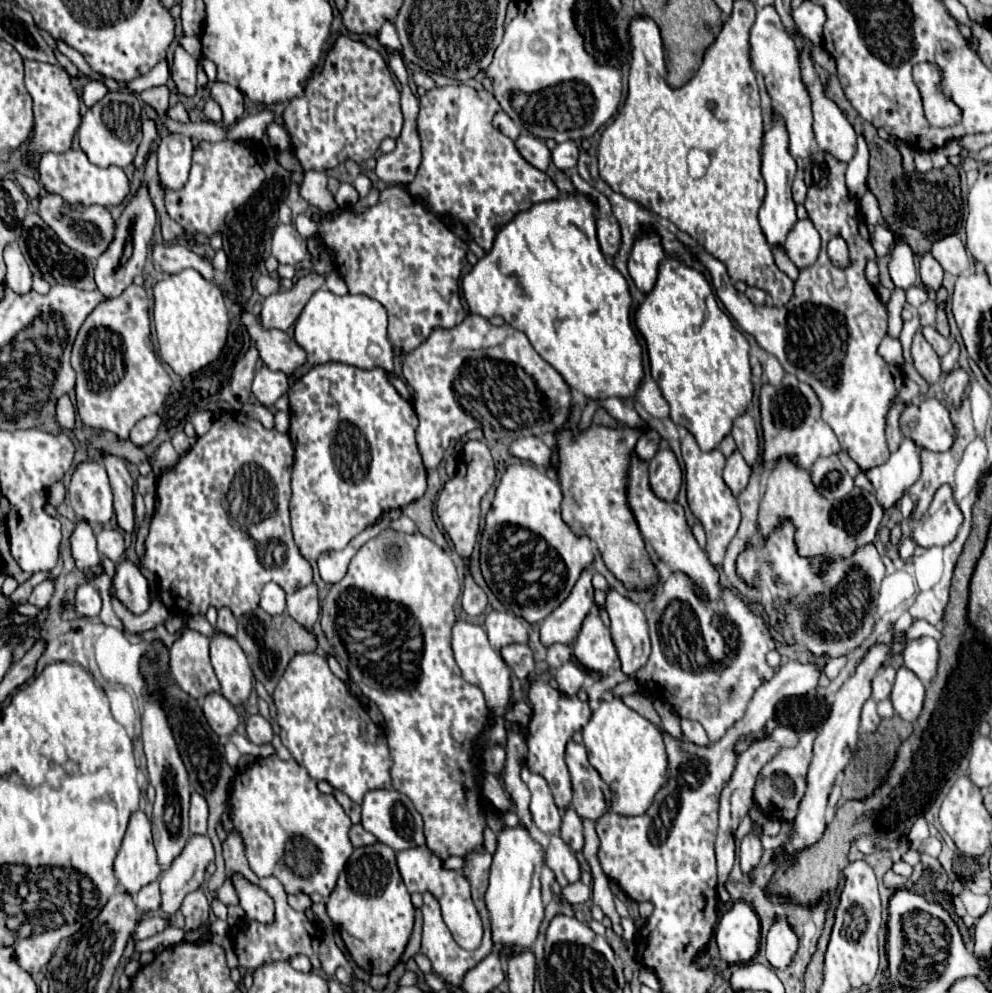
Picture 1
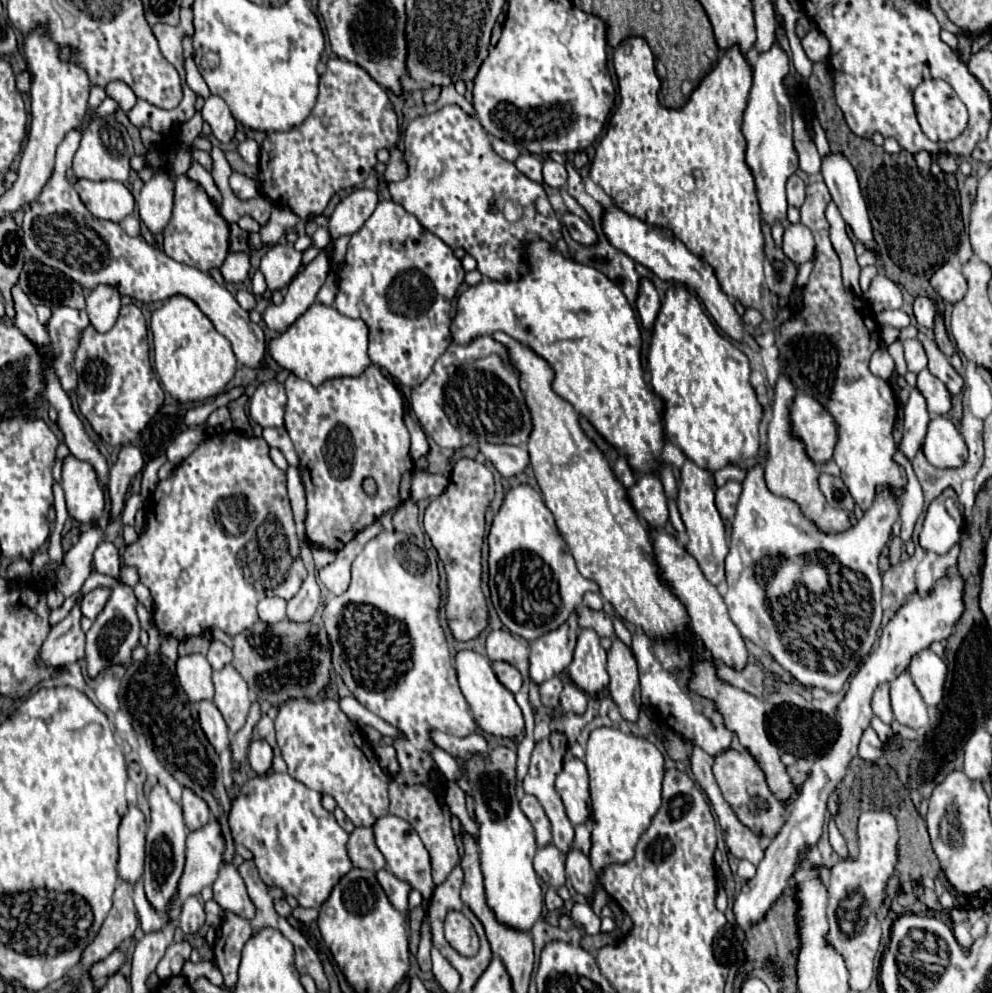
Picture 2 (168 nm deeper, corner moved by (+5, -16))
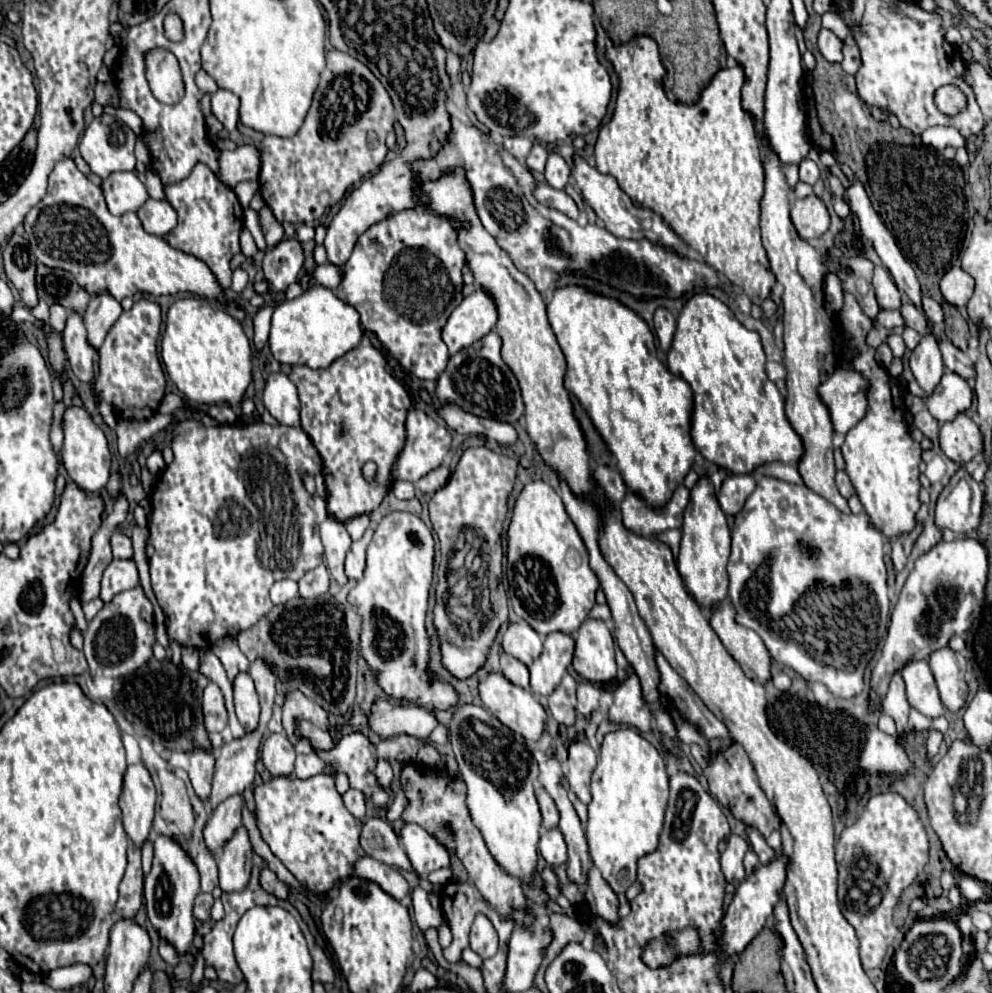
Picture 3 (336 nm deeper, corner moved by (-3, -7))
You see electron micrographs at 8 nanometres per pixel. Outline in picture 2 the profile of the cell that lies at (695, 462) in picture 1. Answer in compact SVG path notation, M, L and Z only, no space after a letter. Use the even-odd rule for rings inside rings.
M686 460L686 464L682 466L682 476L680 476L680 486L678 486L678 510L680 510L680 516L688 534L686 552L698 562L704 576L714 586L718 586L724 580L722 560L726 558L728 542L726 542L724 522L714 506L714 492L716 492L716 484L714 484L712 472L698 468L692 460Z

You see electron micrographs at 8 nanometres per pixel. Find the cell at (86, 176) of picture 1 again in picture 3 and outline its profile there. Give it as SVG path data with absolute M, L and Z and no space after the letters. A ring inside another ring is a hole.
M134 171L112 173L110 177L102 179L100 189L104 193L106 205L112 215L124 215L128 211L138 211L138 207L142 207L142 203L146 203L148 199L148 191Z

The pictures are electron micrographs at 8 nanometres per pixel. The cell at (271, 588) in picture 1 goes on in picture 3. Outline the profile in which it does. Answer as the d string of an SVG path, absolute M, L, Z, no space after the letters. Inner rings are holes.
M292 579L278 581L278 583L274 583L272 589L270 589L270 599L272 599L274 605L282 605L282 603L294 599L294 597L298 597L298 585L296 585L296 581L292 581Z

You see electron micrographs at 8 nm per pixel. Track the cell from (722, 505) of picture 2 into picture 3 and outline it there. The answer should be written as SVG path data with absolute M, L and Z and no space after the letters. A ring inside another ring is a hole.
M730 475L724 479L720 487L720 507L728 515L736 515L742 509L742 503L748 499L748 495L754 491L756 481L752 475Z

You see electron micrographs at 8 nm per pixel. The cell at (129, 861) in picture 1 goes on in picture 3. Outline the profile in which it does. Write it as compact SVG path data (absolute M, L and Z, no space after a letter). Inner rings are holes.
M142 763L130 765L124 775L120 809L124 831L136 847L142 847L150 837L154 807L156 807L156 789L148 769Z

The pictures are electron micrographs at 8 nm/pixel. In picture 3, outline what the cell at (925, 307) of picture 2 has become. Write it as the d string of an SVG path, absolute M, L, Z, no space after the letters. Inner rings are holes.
M922 297L922 307L924 307L926 317L928 317L936 327L940 327L940 325L942 325L942 319L944 319L940 303L936 303L936 301L930 299L930 297Z

